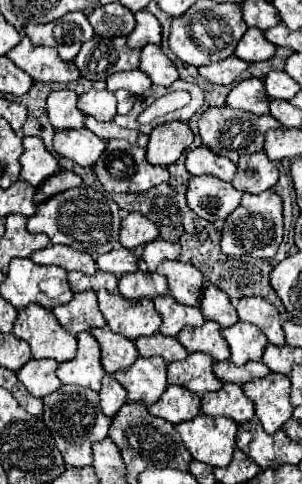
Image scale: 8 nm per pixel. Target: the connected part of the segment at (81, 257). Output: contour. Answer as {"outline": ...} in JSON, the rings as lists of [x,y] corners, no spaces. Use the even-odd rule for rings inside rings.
{"outline":[[[48,246],[42,250],[36,250],[30,256],[32,262],[40,264],[40,266],[62,266],[66,270],[80,270],[84,274],[94,274],[96,272],[96,262],[92,260],[90,254],[68,248],[68,246]]]}

